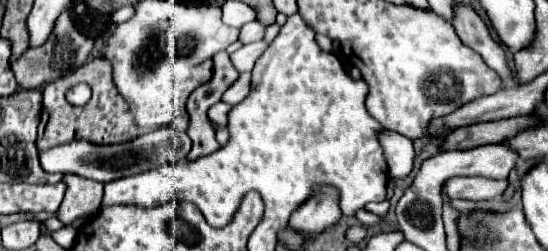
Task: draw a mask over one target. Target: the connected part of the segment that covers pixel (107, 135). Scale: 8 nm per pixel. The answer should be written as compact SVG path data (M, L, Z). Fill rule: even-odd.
M92 58L90 62L82 64L72 74L66 74L64 78L58 78L58 80L50 82L44 88L44 98L56 98L56 100L52 100L50 104L44 104L42 124L40 124L40 132L38 132L38 140L36 140L38 152L60 146L60 144L66 144L66 142L74 142L74 138L86 138L88 142L98 142L100 146L110 146L110 144L116 144L116 142L130 142L130 138L138 138L140 134L146 132L146 128L142 130L130 118L128 104L124 102L124 98L114 88L112 68L104 58ZM80 82L90 84L92 98L84 106L68 104L64 100L66 90L70 90L70 86L76 86Z

